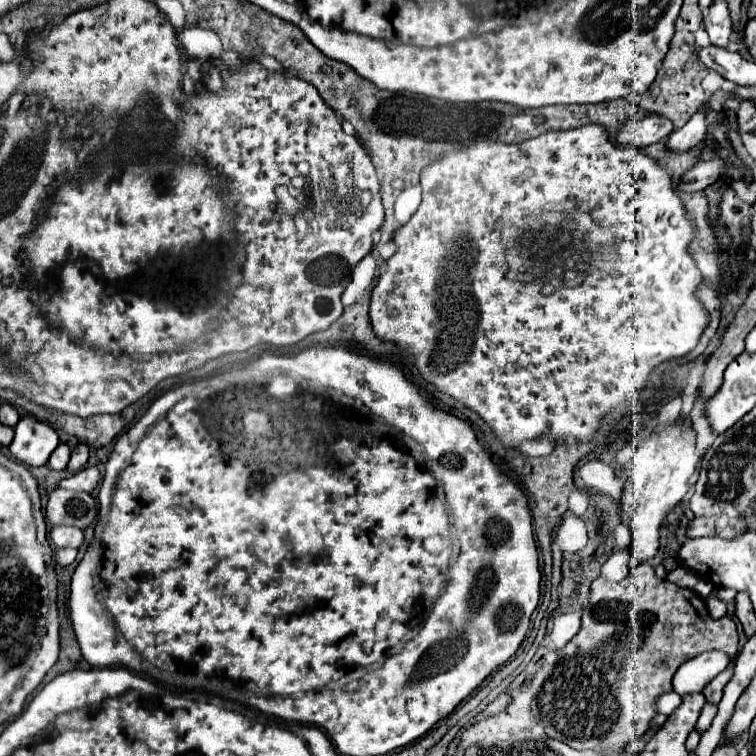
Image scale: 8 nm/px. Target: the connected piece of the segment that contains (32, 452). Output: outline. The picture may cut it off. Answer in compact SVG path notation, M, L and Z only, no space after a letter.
M24 416L16 428L16 436L10 444L10 452L18 462L28 466L42 466L48 462L54 448L60 444L58 434L34 416Z

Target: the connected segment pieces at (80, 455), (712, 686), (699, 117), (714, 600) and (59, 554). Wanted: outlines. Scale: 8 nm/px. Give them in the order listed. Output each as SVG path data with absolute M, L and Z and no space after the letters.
M78 444L74 450L72 450L72 458L68 462L68 470L76 472L76 470L82 470L88 462L88 446L86 444Z
M734 664L728 666L724 672L720 672L720 674L706 686L706 690L704 690L706 700L710 700L710 702L718 702L718 700L722 698L722 688L724 688L724 686L728 684L728 680L732 678L732 672L734 672Z
M704 110L696 112L690 122L680 128L680 130L674 130L668 140L666 140L666 146L670 152L688 152L692 150L694 146L698 146L704 136L706 136L706 124L704 124Z
M714 589L710 595L706 598L706 608L710 617L719 619L727 614L727 606L724 602L719 600L715 595L716 589Z
M58 548L56 554L54 554L54 558L56 558L56 562L60 566L68 566L68 564L72 564L76 560L76 554L78 552L74 548Z

